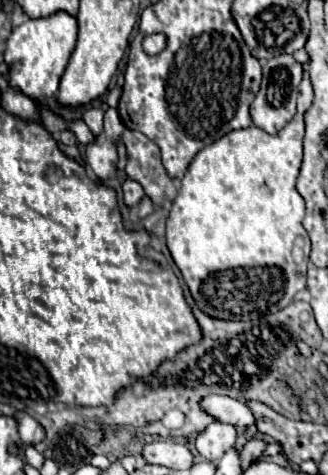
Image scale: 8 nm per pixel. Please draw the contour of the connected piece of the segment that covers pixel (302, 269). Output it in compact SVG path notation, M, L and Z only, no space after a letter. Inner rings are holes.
M297 113L277 135L251 125L249 129L231 131L219 141L201 149L191 161L177 199L167 219L167 247L179 267L189 293L197 307L215 319L245 321L255 315L277 313L285 309L297 291L307 287L309 235L301 221L305 217L303 197L295 189L303 161L303 115ZM263 269L279 273L263 273Z

